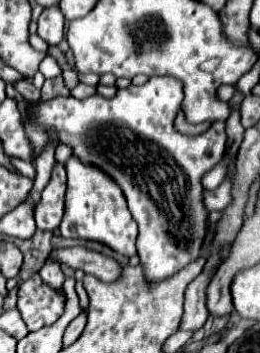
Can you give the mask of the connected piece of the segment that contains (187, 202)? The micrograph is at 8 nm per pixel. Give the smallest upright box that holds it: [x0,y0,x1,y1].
[22,76,226,282]

